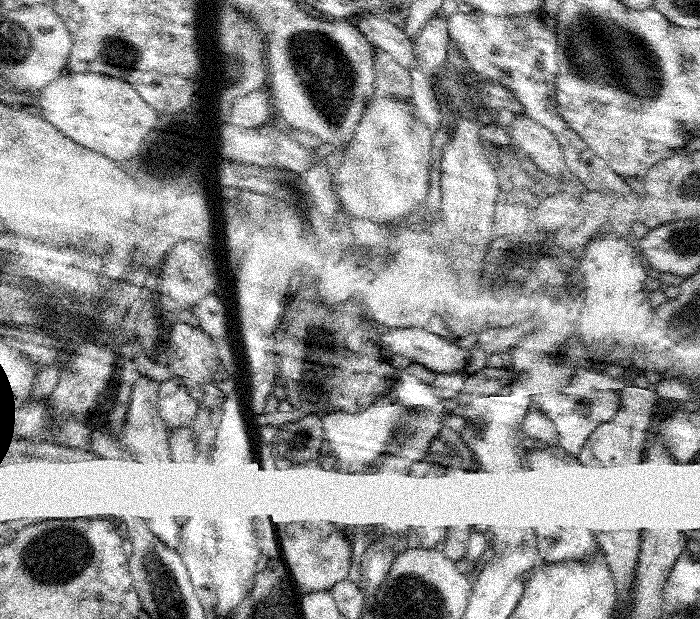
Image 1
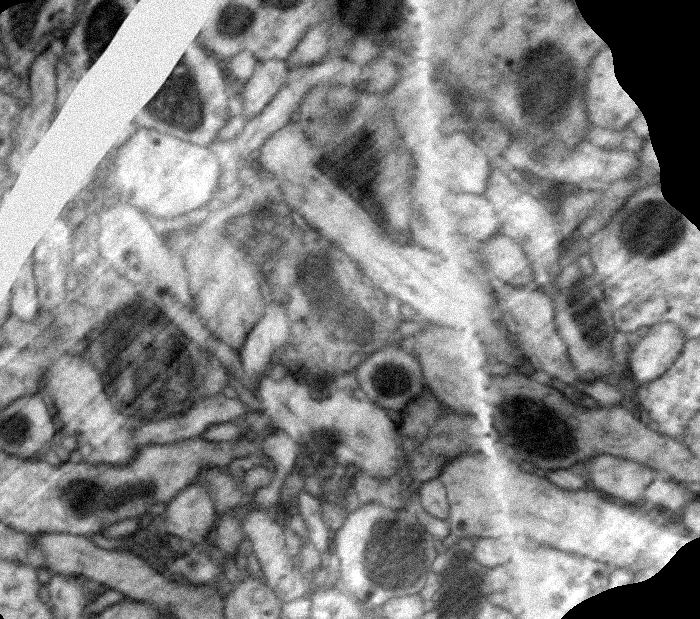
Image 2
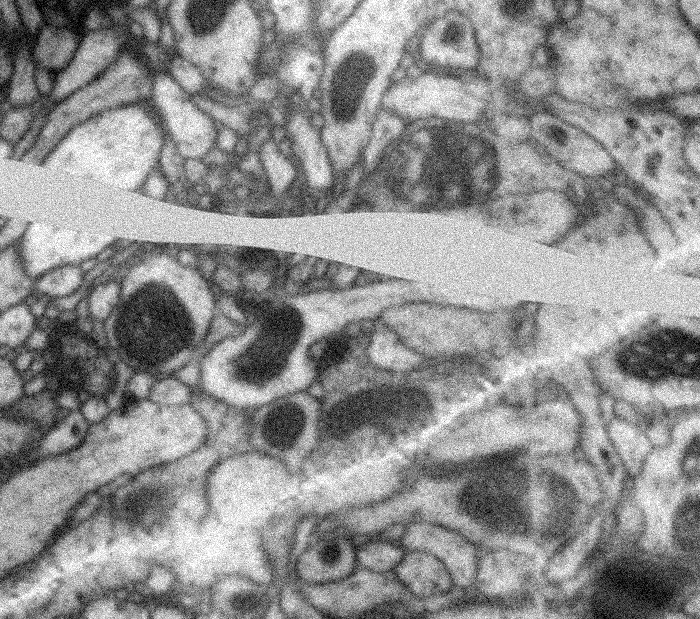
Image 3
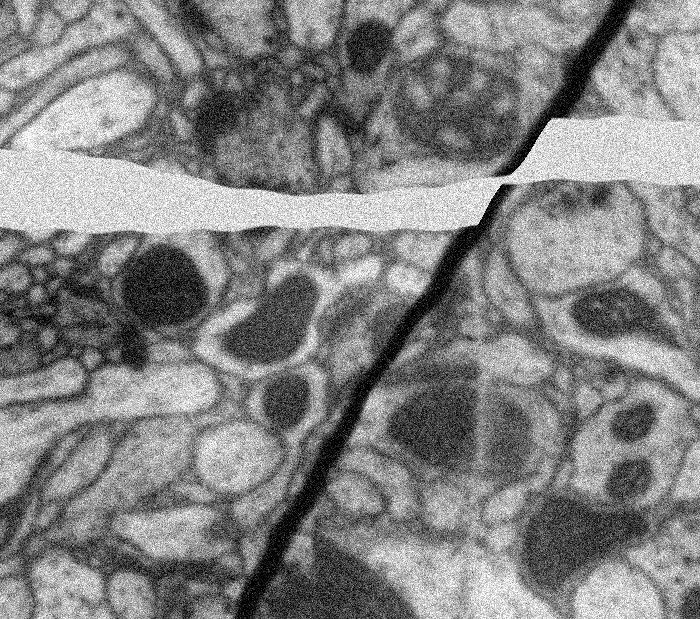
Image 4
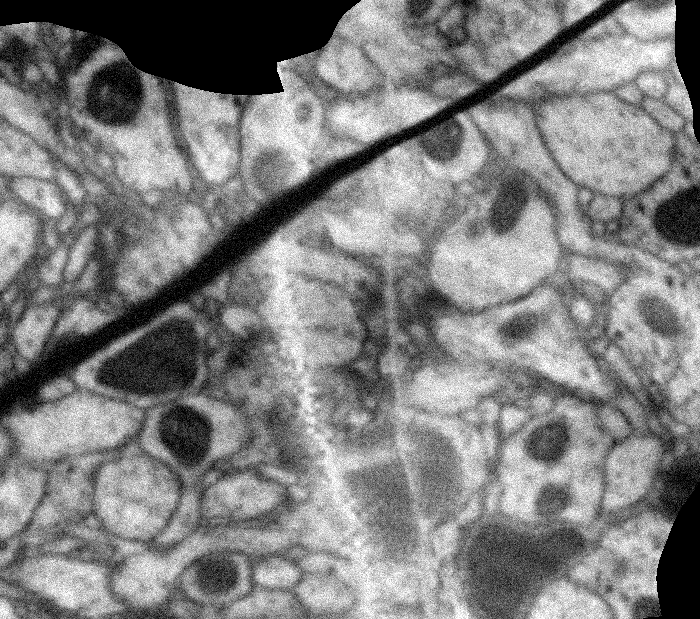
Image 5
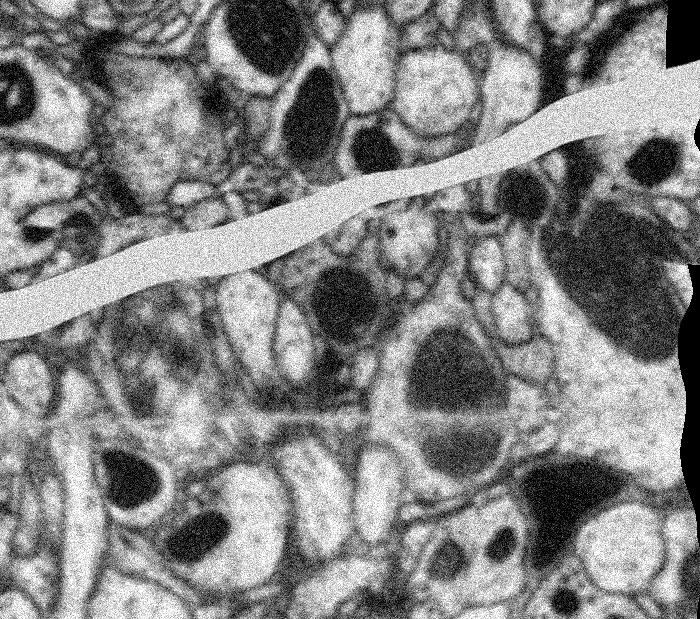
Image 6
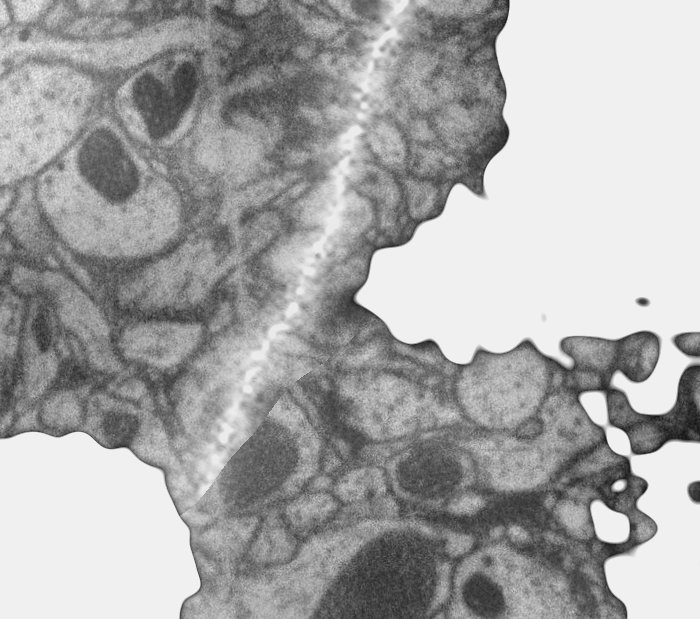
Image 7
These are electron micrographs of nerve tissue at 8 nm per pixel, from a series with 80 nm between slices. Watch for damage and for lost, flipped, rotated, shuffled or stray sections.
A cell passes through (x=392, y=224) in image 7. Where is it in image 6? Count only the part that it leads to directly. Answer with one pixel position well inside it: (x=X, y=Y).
(x=200, y=219)

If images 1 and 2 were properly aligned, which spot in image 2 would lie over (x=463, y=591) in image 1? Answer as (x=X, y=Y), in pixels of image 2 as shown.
(x=352, y=581)

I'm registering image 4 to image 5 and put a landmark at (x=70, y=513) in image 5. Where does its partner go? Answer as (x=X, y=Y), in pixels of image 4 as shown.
(x=154, y=462)

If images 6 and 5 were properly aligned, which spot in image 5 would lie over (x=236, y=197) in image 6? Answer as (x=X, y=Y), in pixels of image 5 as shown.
(x=223, y=322)

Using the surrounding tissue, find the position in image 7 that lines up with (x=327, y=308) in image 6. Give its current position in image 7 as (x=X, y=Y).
(x=335, y=299)

